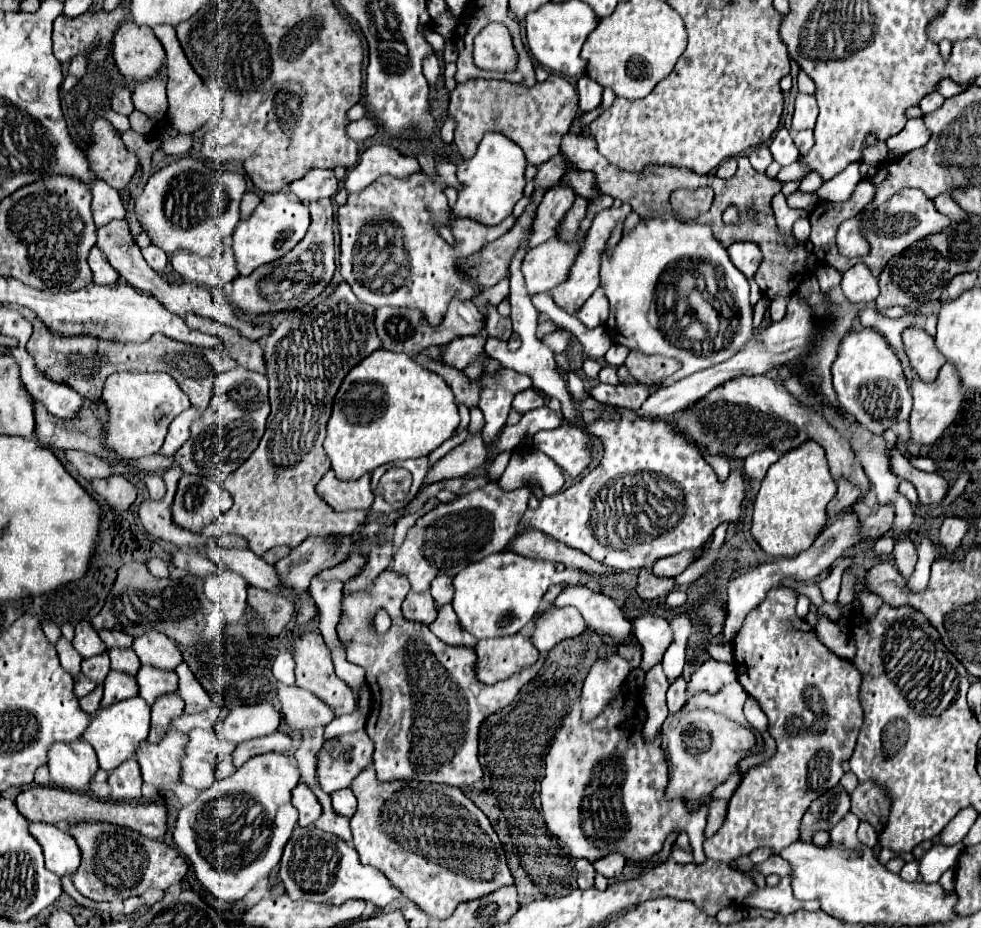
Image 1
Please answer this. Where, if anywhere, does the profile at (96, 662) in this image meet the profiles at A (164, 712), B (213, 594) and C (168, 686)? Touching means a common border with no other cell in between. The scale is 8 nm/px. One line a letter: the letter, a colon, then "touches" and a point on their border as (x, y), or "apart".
A: apart
B: apart
C: apart

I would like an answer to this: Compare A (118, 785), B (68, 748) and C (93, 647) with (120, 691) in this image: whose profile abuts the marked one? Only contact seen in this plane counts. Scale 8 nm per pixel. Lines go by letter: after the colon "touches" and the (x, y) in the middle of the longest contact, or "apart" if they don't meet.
A: apart
B: apart
C: apart

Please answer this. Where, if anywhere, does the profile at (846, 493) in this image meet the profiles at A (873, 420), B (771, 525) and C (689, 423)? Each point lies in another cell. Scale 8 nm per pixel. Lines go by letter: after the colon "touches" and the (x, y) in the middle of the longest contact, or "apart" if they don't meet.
A: apart
B: touches (831, 499)
C: touches (852, 484)

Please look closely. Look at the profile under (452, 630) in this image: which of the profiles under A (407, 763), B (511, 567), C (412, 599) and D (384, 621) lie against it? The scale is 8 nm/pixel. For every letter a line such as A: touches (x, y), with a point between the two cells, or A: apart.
A: touches (444, 641)
B: touches (460, 623)
C: touches (436, 616)
D: apart

